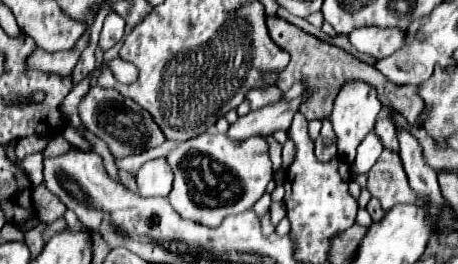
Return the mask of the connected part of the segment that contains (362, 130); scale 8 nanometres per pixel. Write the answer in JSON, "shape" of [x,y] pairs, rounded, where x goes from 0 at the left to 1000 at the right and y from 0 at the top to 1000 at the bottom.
{"shape":[[[755,314],[747,345],[738,352],[738,375],[729,383],[729,420],[725,420],[725,481],[734,504],[734,549],[738,549],[738,595],[755,617],[769,617],[777,595],[782,549],[795,534],[795,519],[817,489],[821,451],[834,420],[834,390],[821,367],[821,345],[812,330],[799,330],[799,314]]]}

